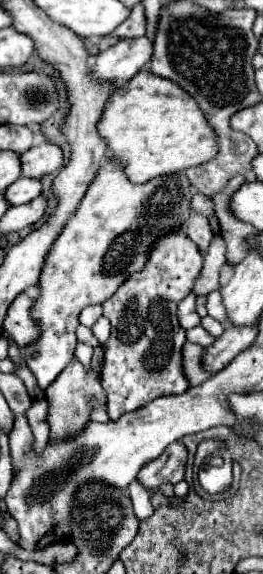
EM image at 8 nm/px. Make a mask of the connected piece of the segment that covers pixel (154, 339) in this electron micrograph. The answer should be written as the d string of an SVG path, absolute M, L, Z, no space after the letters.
M165 233L161 241L149 253L149 261L141 273L133 273L125 285L119 285L117 293L103 303L103 315L111 321L111 337L103 345L103 369L101 369L101 385L107 393L107 415L125 415L127 411L135 411L149 401L165 395L185 393L189 383L181 369L181 349L185 339L185 329L179 327L177 321L177 305L191 293L195 279L199 277L203 267L203 255L189 241L189 237L181 233Z

